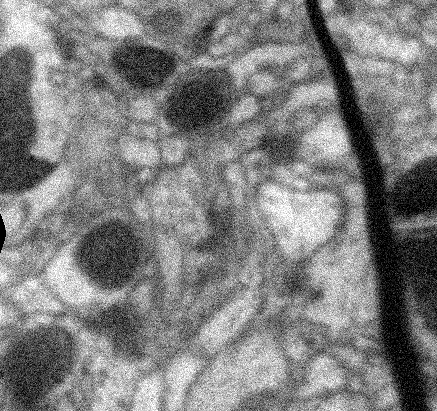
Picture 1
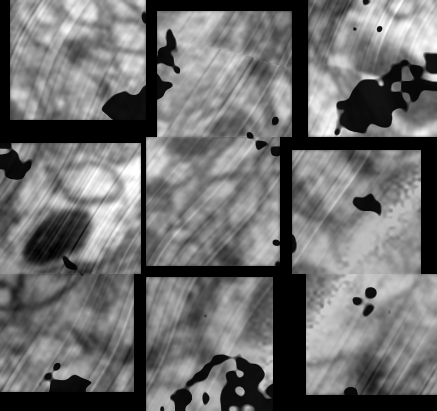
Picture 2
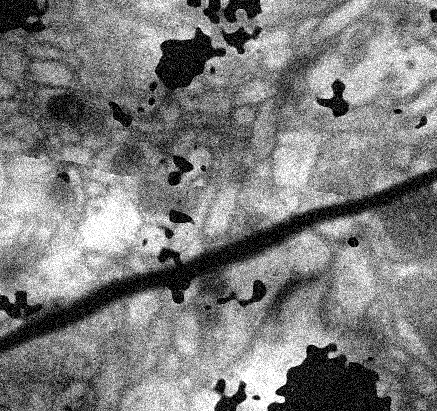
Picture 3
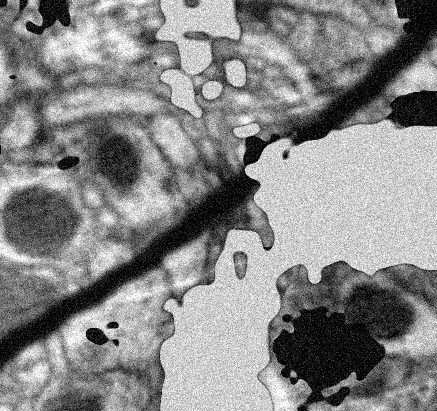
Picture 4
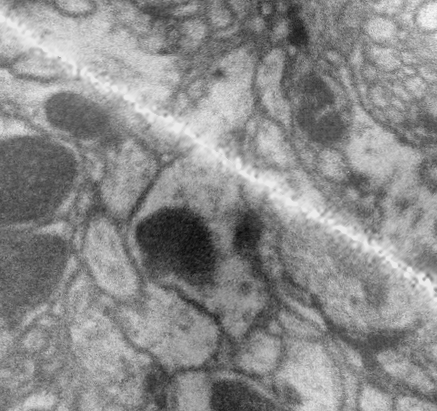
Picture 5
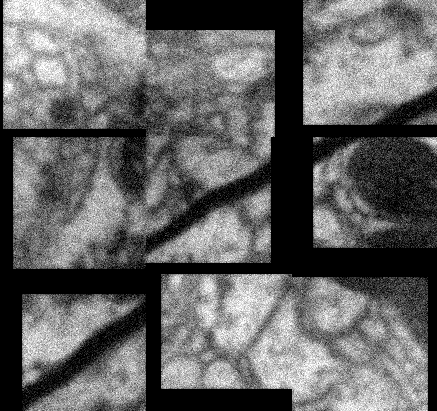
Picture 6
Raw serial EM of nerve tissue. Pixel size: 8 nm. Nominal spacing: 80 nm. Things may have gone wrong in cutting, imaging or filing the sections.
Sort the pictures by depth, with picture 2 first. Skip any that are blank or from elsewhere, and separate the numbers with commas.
2, 5, 6, 3, 4, 1

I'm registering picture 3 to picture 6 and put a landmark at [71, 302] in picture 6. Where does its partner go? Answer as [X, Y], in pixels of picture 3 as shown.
[8, 271]

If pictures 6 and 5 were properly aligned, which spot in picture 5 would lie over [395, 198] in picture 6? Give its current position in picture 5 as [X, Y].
[30, 201]

